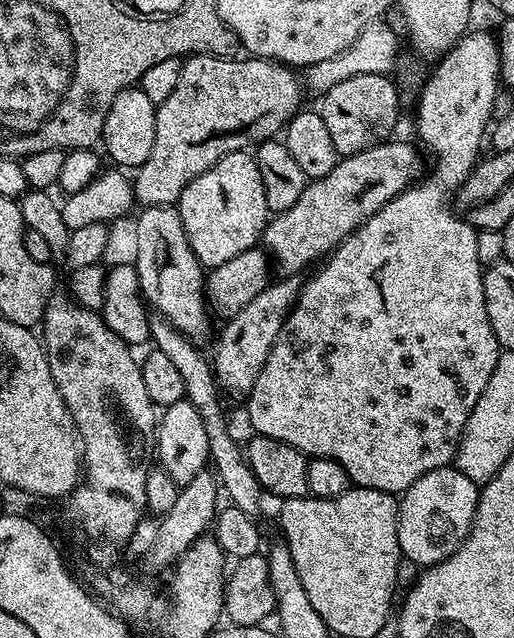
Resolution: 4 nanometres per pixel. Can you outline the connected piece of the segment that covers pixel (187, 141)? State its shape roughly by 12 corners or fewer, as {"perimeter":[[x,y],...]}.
{"perimeter":[[197,53],[155,110],[140,206],[174,206],[300,112],[292,66]]}

